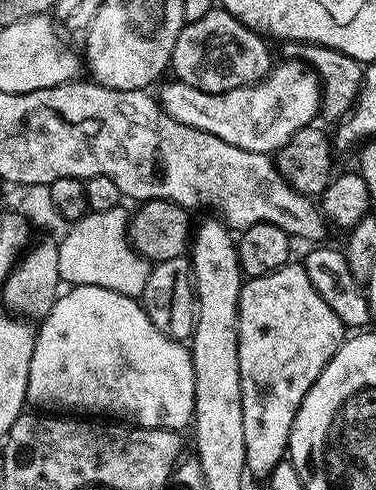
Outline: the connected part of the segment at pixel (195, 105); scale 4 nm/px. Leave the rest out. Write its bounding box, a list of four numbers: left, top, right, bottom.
[157,60,321,155]

